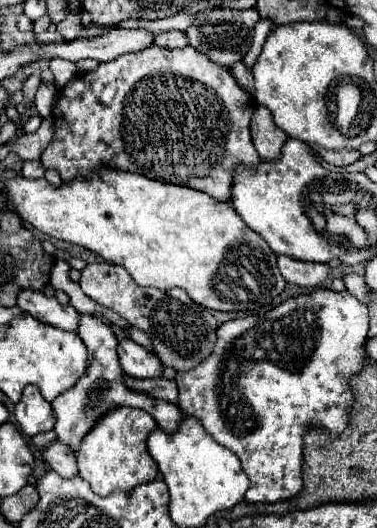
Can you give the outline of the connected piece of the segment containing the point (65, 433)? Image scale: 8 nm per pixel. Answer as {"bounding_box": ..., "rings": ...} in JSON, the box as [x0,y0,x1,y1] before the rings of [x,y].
{"bounding_box":[52,314,182,450],"rings":[[[82,314],[80,324],[78,324],[78,336],[86,344],[88,366],[86,366],[86,372],[78,378],[78,382],[70,390],[64,390],[60,396],[56,396],[52,400],[52,408],[54,408],[54,414],[56,414],[54,430],[58,434],[58,440],[68,444],[72,450],[78,450],[80,440],[94,426],[96,418],[114,410],[114,408],[120,408],[120,406],[146,410],[148,414],[154,416],[158,426],[164,428],[166,432],[174,432],[178,428],[180,418],[182,418],[182,410],[176,404],[154,402],[154,398],[146,398],[146,394],[130,394],[130,390],[126,390],[126,386],[122,386],[122,382],[118,382],[118,374],[124,376],[120,362],[116,358],[118,338],[114,336],[112,328],[104,320],[90,316],[90,314]]]}

